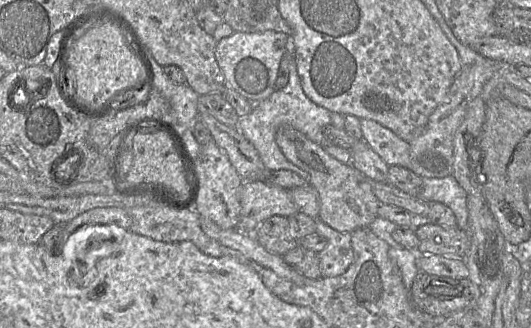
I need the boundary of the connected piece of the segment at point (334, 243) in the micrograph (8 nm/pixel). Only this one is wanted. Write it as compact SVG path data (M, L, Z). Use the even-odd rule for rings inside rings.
M319 218L316 220L316 234L327 240L326 247L318 253L322 277L336 277L343 274L354 261L351 234L338 232Z

